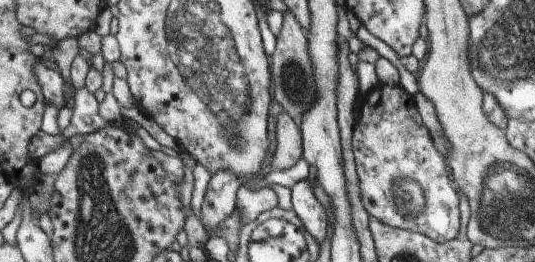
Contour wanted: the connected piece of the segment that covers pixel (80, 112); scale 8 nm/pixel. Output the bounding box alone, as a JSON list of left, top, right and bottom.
[63,85,107,135]

